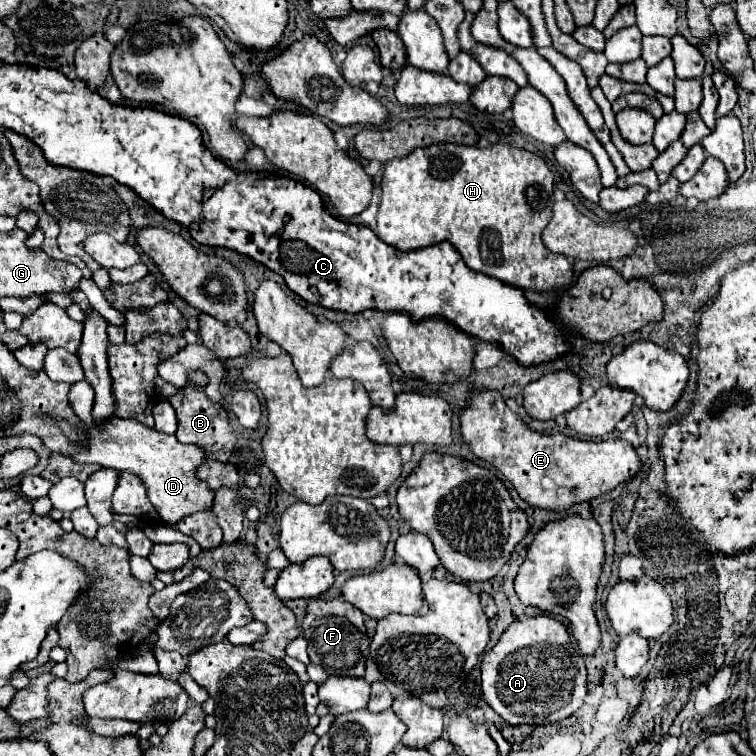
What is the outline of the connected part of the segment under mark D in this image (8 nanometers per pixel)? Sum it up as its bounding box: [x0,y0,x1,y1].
[59,418,213,524]

